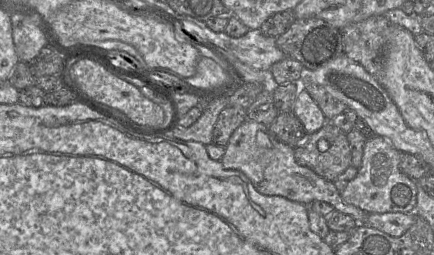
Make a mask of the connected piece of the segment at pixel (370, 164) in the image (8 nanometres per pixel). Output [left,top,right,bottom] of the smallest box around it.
[340,135,417,213]

